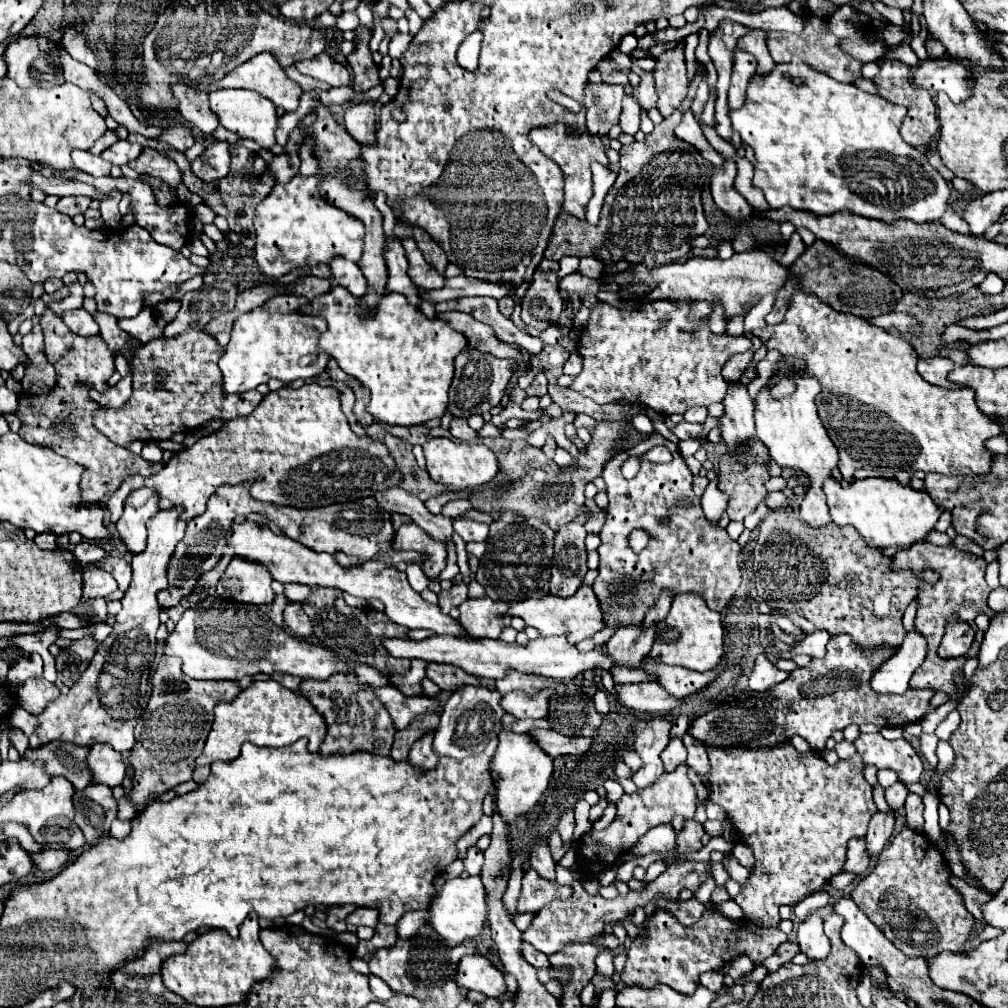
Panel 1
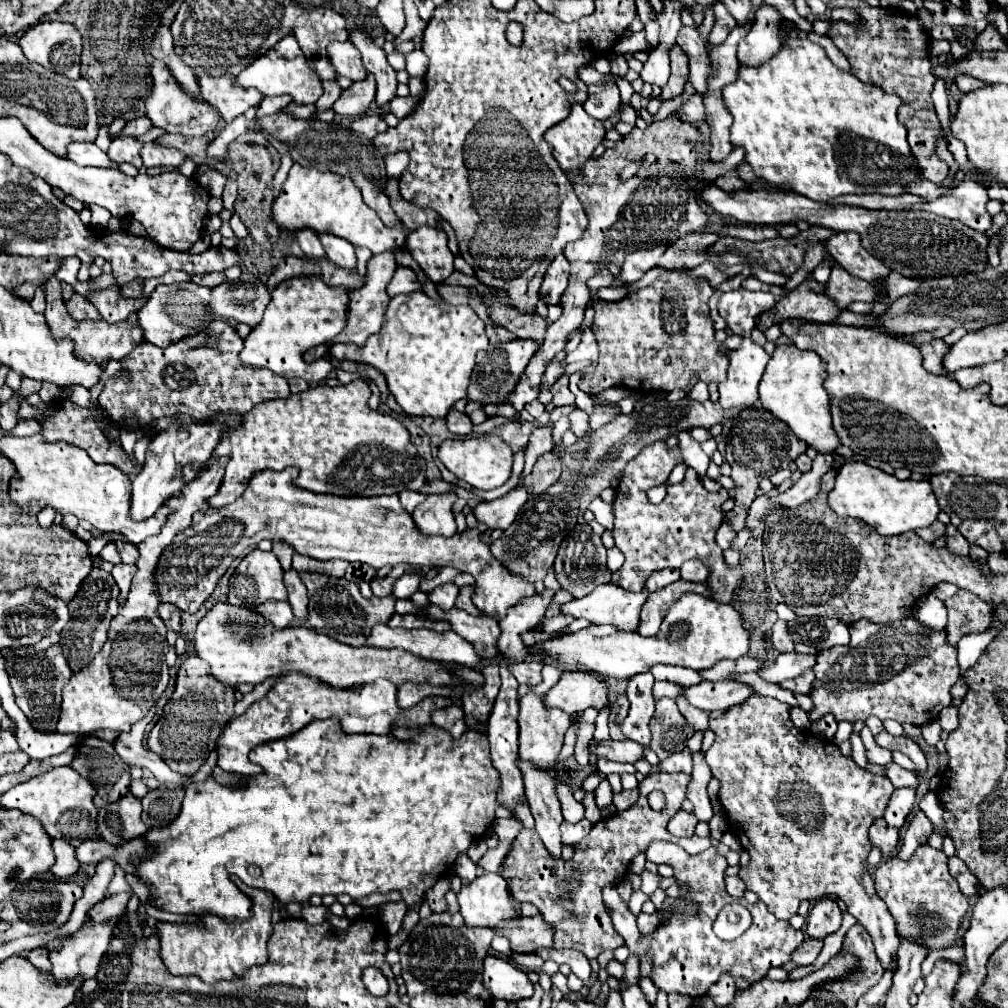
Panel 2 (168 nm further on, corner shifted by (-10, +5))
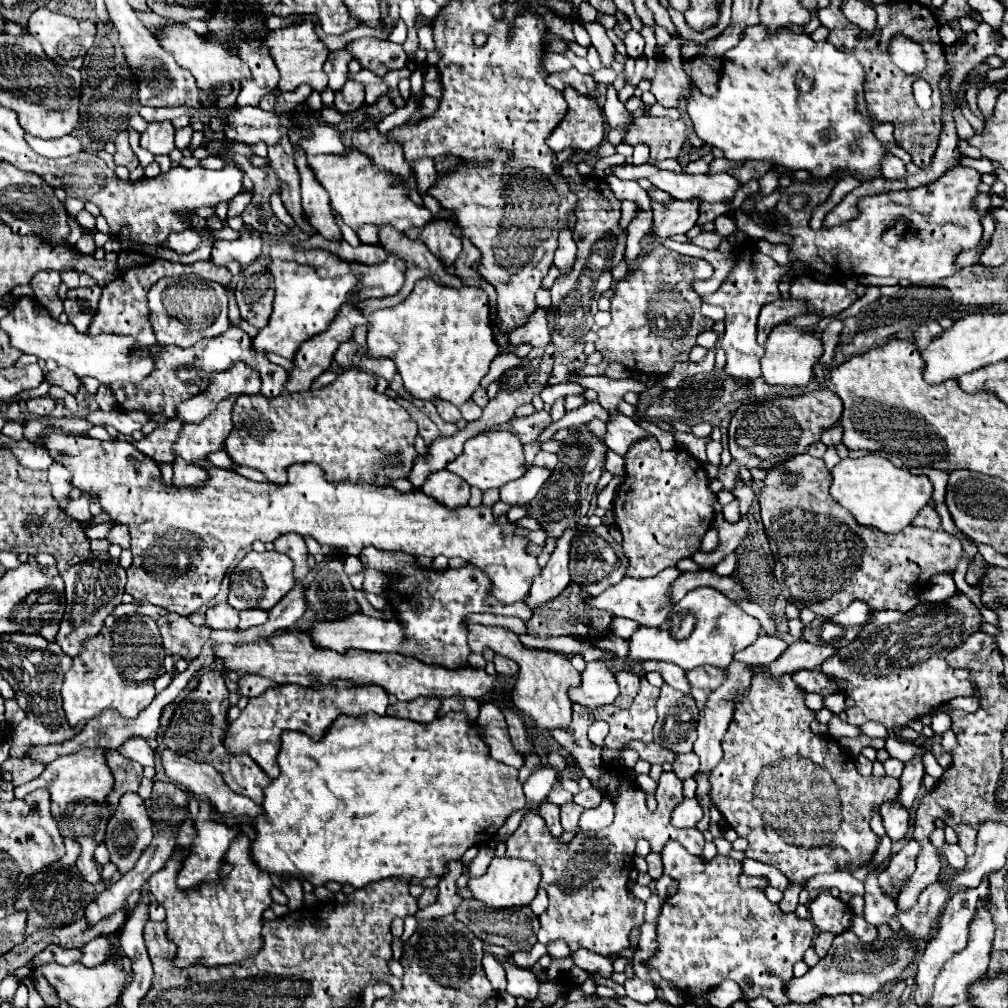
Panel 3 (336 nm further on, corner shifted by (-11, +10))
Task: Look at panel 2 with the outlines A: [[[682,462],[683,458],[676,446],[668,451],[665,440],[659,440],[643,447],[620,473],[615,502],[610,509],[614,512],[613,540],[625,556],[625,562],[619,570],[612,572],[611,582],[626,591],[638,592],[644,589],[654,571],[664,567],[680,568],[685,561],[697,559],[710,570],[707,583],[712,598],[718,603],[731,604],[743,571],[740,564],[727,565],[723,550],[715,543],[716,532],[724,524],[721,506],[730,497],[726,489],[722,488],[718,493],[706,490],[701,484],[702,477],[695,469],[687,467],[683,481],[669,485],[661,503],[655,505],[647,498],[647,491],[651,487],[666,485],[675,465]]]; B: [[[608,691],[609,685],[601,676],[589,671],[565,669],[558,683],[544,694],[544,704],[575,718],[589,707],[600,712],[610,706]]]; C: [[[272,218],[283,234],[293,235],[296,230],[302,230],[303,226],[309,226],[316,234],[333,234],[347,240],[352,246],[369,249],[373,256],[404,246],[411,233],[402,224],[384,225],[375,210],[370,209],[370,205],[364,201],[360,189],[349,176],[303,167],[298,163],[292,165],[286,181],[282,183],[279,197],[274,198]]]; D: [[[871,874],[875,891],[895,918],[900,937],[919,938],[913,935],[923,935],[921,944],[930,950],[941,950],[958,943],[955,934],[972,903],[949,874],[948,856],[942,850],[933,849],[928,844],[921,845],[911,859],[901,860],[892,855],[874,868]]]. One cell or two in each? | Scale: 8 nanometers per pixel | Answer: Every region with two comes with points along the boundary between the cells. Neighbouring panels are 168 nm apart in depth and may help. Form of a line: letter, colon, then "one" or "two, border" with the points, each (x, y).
A: one
B: one
C: one
D: one

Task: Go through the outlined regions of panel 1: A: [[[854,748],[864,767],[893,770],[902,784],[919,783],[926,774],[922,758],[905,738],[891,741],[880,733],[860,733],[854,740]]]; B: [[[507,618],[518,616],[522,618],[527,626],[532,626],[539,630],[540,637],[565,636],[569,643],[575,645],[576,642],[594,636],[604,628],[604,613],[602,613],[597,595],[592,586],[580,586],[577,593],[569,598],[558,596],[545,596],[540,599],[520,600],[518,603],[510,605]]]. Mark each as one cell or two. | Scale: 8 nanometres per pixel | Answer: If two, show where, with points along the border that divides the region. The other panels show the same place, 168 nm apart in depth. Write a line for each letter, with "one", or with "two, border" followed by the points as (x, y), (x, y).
A: one
B: one

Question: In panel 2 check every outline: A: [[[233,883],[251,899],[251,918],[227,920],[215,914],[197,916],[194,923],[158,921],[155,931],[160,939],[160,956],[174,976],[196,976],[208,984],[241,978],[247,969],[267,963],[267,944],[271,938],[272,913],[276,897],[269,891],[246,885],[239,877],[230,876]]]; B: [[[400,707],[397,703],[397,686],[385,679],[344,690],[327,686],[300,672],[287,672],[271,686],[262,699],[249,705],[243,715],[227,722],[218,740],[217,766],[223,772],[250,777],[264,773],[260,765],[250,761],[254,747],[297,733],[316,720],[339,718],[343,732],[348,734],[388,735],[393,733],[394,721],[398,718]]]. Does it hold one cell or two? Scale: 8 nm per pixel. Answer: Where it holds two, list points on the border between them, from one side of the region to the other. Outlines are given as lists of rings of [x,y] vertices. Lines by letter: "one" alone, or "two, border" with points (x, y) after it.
A: one
B: one

